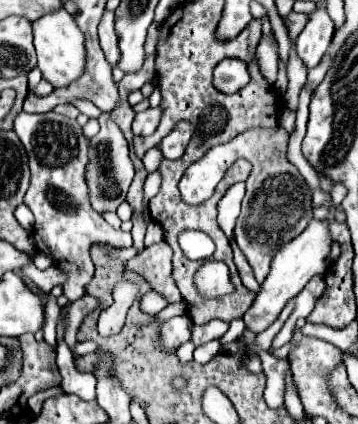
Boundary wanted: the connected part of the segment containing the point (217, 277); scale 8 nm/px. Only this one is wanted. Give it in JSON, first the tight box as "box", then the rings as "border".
{"box":[194,262,234,296],"border":[[[206,262],[196,272],[194,282],[202,296],[220,296],[234,290],[228,276],[228,266],[224,262]]]}

